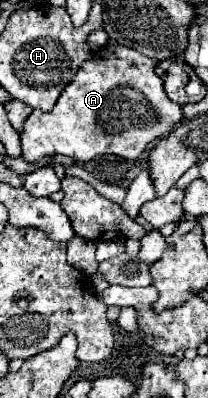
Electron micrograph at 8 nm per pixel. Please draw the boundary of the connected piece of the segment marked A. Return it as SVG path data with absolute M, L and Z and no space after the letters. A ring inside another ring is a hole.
M104 45L92 53L94 59L86 61L76 77L66 85L62 97L56 101L50 113L34 109L24 123L22 131L22 157L26 161L38 161L48 155L68 155L78 161L90 161L98 155L118 155L124 159L138 159L152 141L166 137L182 119L182 107L172 103L162 87L162 79L154 73L156 61L128 49L124 45Z

